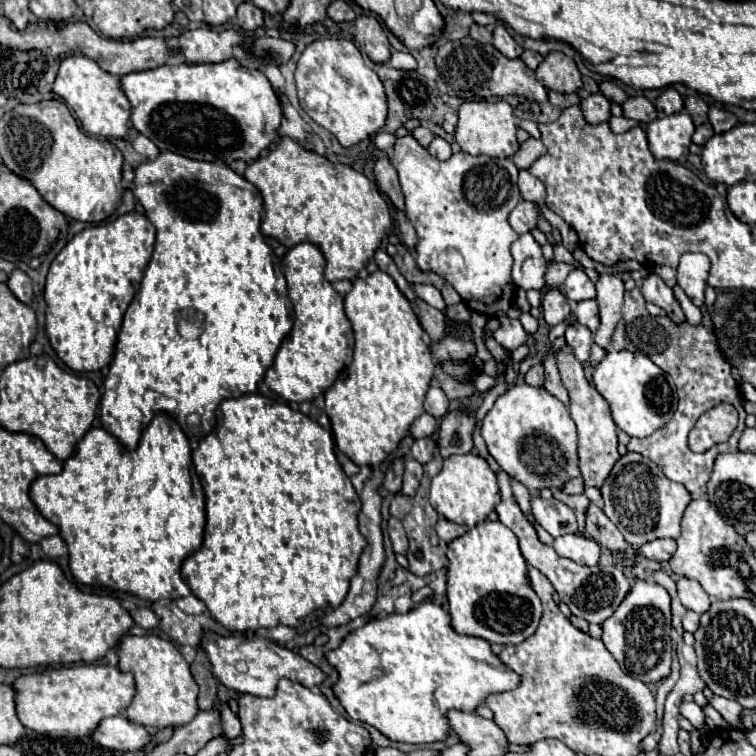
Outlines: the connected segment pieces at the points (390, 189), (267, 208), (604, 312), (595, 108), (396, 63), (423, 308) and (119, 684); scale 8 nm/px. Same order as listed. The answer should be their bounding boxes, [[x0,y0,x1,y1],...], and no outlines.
[[373,158,405,210],[243,138,392,282],[595,274,623,348],[579,94,611,124],[389,50,417,70],[417,300,445,341],[13,664,135,738]]

